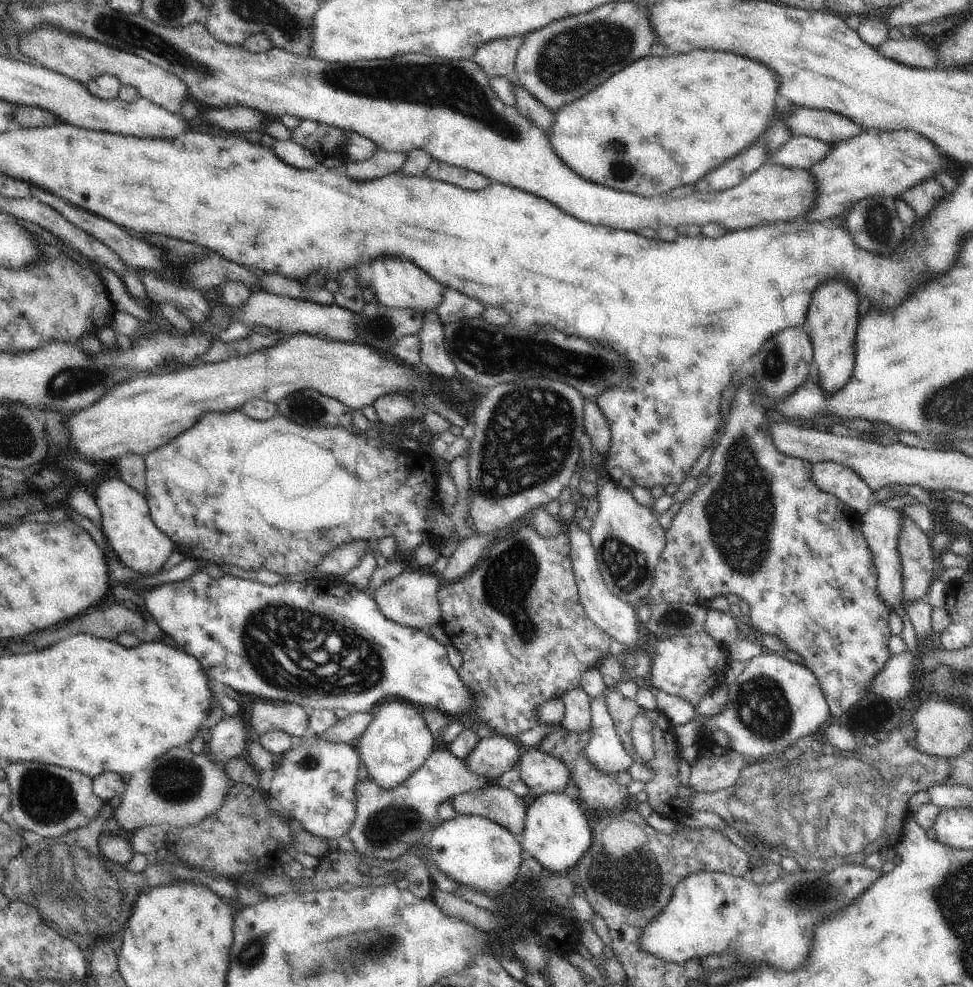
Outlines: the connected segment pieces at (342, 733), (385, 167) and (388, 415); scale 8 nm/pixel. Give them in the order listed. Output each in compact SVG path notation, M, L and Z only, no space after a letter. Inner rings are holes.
M374 711L370 713L350 713L345 719L336 721L334 726L312 736L318 736L320 739L326 739L331 743L355 745L372 718L374 718Z
M377 151L362 162L349 162L345 173L355 181L369 181L398 173L406 164L409 154L405 152Z
M398 391L379 396L373 405L377 410L379 420L390 426L404 424L416 413L414 401Z

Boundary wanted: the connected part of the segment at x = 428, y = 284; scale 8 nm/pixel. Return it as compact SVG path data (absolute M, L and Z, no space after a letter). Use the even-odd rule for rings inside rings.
M380 258L372 266L374 266L374 274L370 278L371 284L374 286L376 298L382 304L399 309L412 309L418 313L436 311L442 304L444 288L436 280L432 280L428 274L424 274L420 268L416 268L412 262Z

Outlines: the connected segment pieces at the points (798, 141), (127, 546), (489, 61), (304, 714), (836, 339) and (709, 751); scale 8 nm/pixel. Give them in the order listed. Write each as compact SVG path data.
M792 137L770 162L799 169L810 169L831 152L831 144L812 137Z
M121 478L108 479L94 488L94 499L101 512L99 526L115 558L140 574L156 572L175 551L175 544L154 524L146 496L124 483Z
M513 36L487 42L471 58L487 74L489 79L513 74L515 60L527 36Z
M264 700L256 703L250 712L251 734L258 736L281 730L292 738L302 737L307 732L308 710L287 701Z
M826 280L826 284L820 284L814 290L806 324L810 328L809 335L813 342L817 381L823 386L826 394L836 392L848 382L854 368L854 336L858 324L856 290L850 284L846 284L846 280Z
M712 734L697 736L708 741L702 745L698 758L692 763L689 786L702 792L714 792L732 786L742 769L750 763L741 752L730 747L721 747L712 740Z

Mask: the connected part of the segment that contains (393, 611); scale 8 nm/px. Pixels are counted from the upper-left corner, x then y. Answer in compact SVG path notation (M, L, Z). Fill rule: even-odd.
M405 570L402 574L395 576L392 580L381 584L374 592L373 599L376 601L382 614L392 622L423 630L430 634L430 626L441 624L441 608L438 598L439 588L445 582L439 575L435 576L430 571Z

